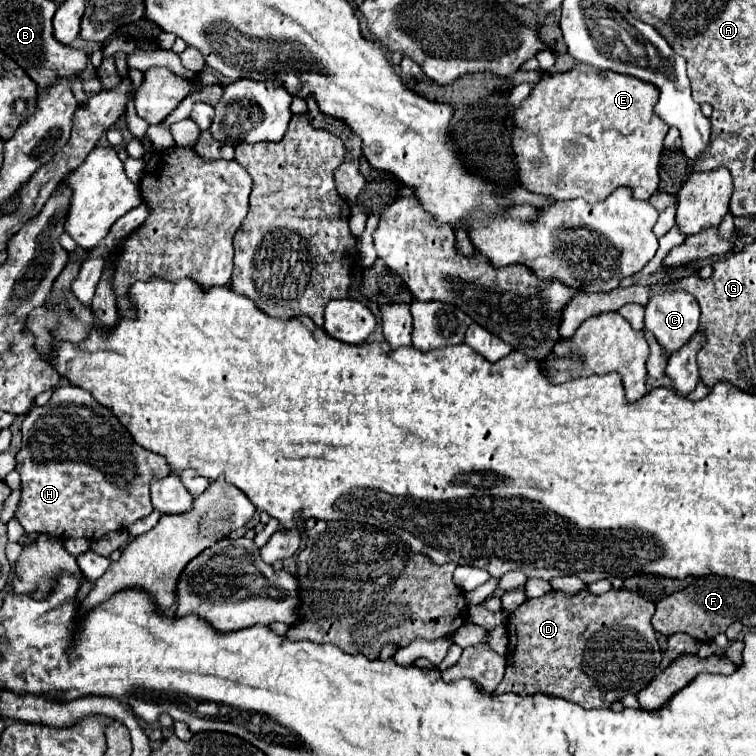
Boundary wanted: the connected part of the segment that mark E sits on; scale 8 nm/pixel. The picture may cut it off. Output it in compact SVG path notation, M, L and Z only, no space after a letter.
M577 64L573 70L539 78L529 98L525 98L513 114L511 144L521 186L551 202L573 198L601 202L619 186L631 188L635 200L649 200L659 186L657 168L663 138L669 130L669 126L653 112L655 102L655 86L617 72L597 72L589 64Z

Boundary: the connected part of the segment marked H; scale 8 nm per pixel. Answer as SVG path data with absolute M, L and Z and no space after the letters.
M71 384L53 390L49 404L33 406L23 418L23 446L17 452L15 470L21 476L21 502L15 518L25 530L25 536L47 532L57 538L87 538L99 540L109 532L123 530L135 520L153 512L149 500L149 484L153 476L167 476L169 466L163 456L157 456L139 446L115 414L97 404L97 400L83 388Z

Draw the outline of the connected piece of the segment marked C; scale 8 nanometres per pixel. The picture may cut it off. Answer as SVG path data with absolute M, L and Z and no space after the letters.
M653 284L653 286L655 286L655 294L651 296L645 308L645 328L655 334L665 356L671 356L695 336L699 328L699 304L689 292L665 290L667 284Z

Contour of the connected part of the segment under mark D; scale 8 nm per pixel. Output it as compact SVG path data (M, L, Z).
M551 590L539 598L525 600L507 618L507 668L501 684L493 694L547 694L575 702L583 708L611 708L611 704L621 700L623 696L639 694L659 674L659 664L663 656L655 630L651 626L653 612L653 602L629 590L609 590L599 596L591 592L577 592L577 596L569 596L565 592Z

